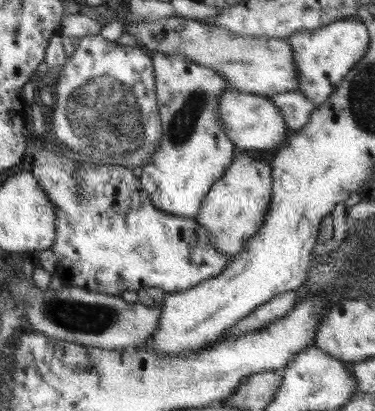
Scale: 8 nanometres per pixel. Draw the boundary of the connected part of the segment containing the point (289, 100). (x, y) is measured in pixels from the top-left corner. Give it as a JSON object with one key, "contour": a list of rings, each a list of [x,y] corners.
{"contour":[[[300,91],[274,94],[270,99],[280,109],[286,126],[295,130],[301,129],[308,122],[312,111],[317,109]]]}

